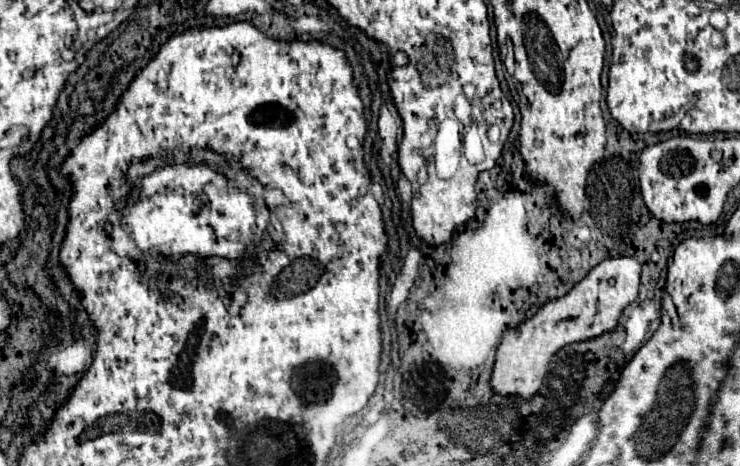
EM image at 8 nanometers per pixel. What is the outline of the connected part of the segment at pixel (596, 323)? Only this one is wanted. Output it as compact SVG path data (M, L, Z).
M606 258L594 266L590 274L564 298L546 302L530 320L504 334L496 350L496 364L490 376L492 390L500 396L522 396L526 400L532 398L546 376L550 358L566 344L584 342L614 330L622 310L638 298L638 288L640 264L634 258Z

